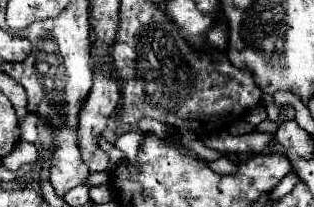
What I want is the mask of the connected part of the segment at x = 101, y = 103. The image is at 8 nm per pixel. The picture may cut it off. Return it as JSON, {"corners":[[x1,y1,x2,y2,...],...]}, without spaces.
{"corners":[[95,70,93,88,81,110,79,124,79,150,83,162,91,172,101,172,109,168,109,156,99,148,99,136,105,130,109,118,113,116,119,102,119,84,111,78,103,78,103,72]]}

